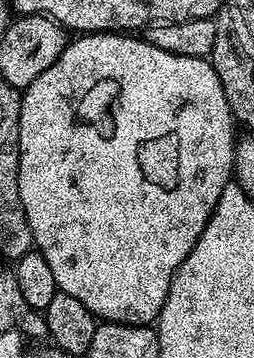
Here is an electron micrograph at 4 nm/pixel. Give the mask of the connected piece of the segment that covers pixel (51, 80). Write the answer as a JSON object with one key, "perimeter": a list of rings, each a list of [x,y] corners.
{"perimeter":[[[92,32],[76,35],[68,43],[66,50],[59,55],[57,62],[53,62],[53,66],[49,66],[49,70],[45,70],[45,74],[37,77],[22,93],[21,118],[19,119],[19,193],[21,194],[21,206],[25,210],[25,218],[31,227],[31,239],[34,247],[45,258],[45,262],[49,262],[49,270],[53,270],[56,289],[77,298],[77,302],[81,302],[81,306],[88,308],[100,321],[112,324],[145,324],[151,326],[159,319],[161,310],[165,306],[165,298],[169,294],[169,286],[173,282],[181,262],[185,262],[189,250],[193,250],[197,238],[201,238],[201,234],[221,198],[221,190],[225,190],[225,186],[232,183],[235,170],[235,145],[237,143],[235,128],[237,129],[237,124],[231,115],[229,102],[225,98],[221,78],[217,78],[215,67],[211,65],[210,59],[185,58],[181,54],[169,54],[169,50],[157,50],[157,46],[153,46],[147,39],[139,37],[138,40],[135,36],[138,35],[122,32]]]}

